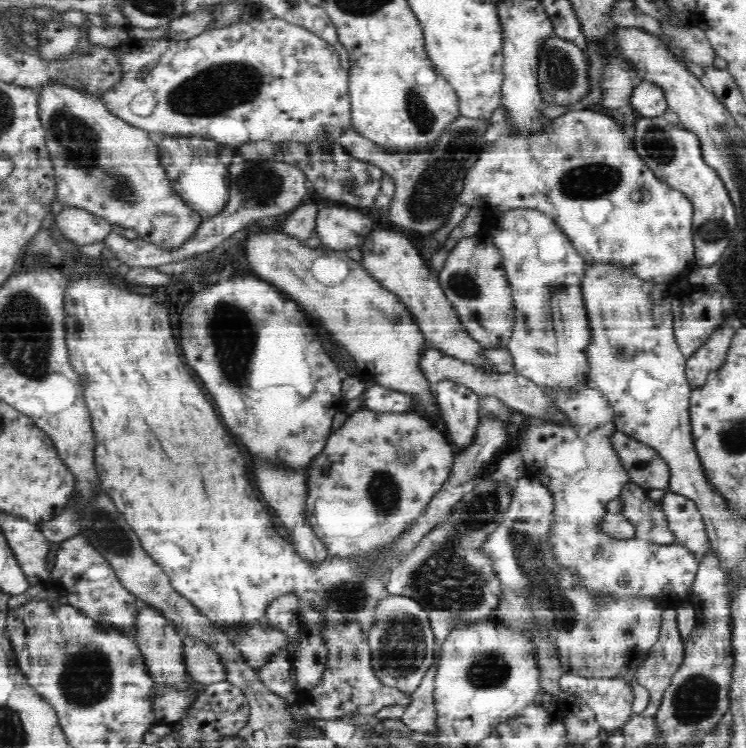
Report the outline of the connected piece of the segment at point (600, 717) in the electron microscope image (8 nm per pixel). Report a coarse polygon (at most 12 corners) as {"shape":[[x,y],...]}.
{"shape":[[565,673],[565,695],[592,707],[603,731],[620,732],[635,715],[627,677]]}

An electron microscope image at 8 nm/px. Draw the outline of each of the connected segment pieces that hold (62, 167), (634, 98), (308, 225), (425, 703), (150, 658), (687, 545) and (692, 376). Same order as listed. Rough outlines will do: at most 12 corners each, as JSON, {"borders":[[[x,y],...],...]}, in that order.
{"borders":[[[42,88],[58,202],[164,251],[204,219],[152,132]],[[636,83],[627,99],[632,112],[658,117],[668,109],[663,92]],[[305,202],[282,224],[282,232],[317,248],[320,202]],[[432,668],[409,694],[402,722],[417,732],[436,732]],[[143,605],[132,636],[157,687],[187,692],[186,718],[206,685],[188,673],[173,623]],[[670,488],[658,503],[676,543],[702,565],[711,544],[698,505]],[[730,328],[716,332],[687,359],[685,375],[693,392],[721,367]]]}

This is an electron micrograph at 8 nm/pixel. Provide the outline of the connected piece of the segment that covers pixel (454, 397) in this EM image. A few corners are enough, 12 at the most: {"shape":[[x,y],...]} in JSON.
{"shape":[[460,381],[434,388],[443,432],[459,450],[480,422],[477,394]]}

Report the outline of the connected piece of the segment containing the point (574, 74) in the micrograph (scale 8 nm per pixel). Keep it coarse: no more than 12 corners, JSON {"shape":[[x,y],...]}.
{"shape":[[554,34],[537,44],[547,104],[578,100],[587,87],[585,55]]}

